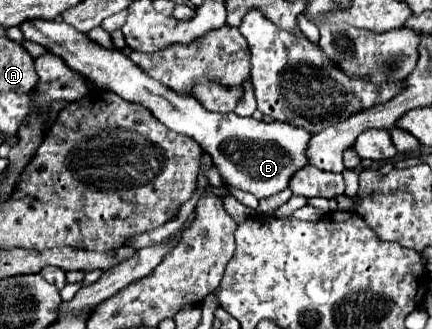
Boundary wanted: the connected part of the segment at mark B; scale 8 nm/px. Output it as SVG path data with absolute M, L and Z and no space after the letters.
M34 19L30 23L24 23L20 29L28 41L40 43L50 53L62 57L70 69L92 79L94 83L100 85L100 89L108 89L128 101L142 103L168 129L196 139L200 147L212 155L214 167L218 169L222 181L228 187L248 191L256 195L258 199L266 199L284 191L290 179L294 177L294 173L300 167L308 165L306 151L308 151L308 143L312 135L302 127L296 127L284 121L266 123L266 121L256 121L254 117L238 117L236 113L218 115L218 113L206 111L194 97L178 95L170 91L166 85L144 75L144 71L138 65L134 65L122 51L118 49L108 51L100 47L98 43L90 41L88 35L76 31L74 27L70 27L68 23L60 19L54 19L54 21Z

